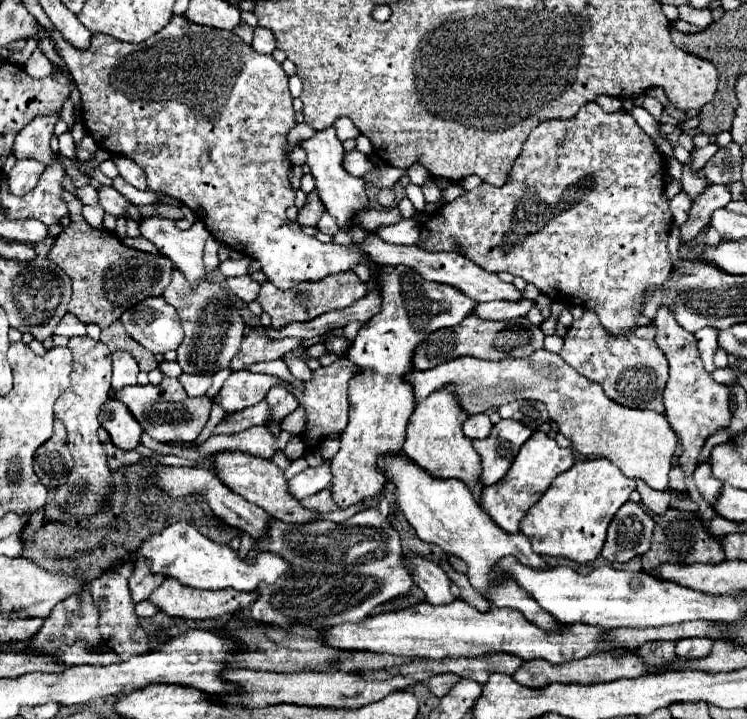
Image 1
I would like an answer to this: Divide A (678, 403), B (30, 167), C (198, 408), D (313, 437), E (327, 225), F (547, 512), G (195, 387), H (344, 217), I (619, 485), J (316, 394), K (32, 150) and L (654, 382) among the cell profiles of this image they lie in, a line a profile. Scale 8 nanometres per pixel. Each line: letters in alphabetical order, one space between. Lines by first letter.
A
B
C
D J
E
F I
G
H
K
L

